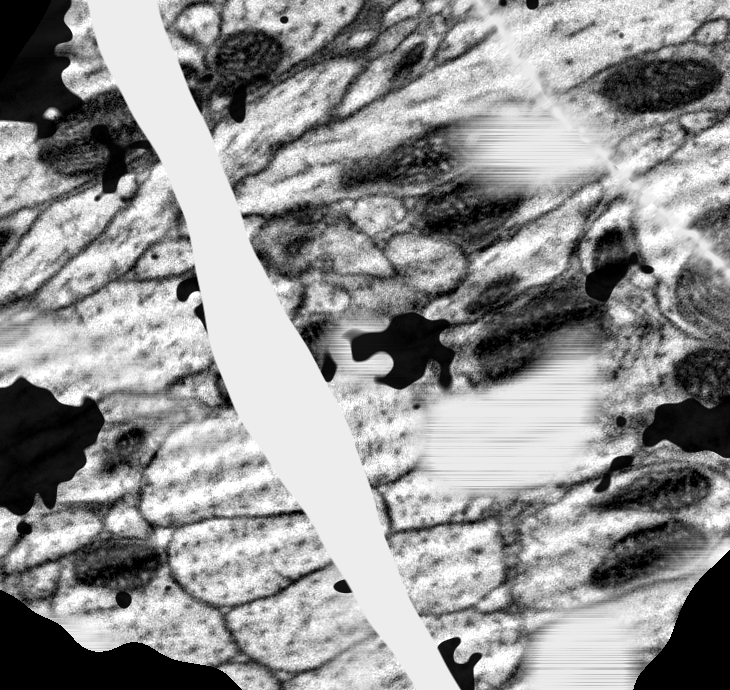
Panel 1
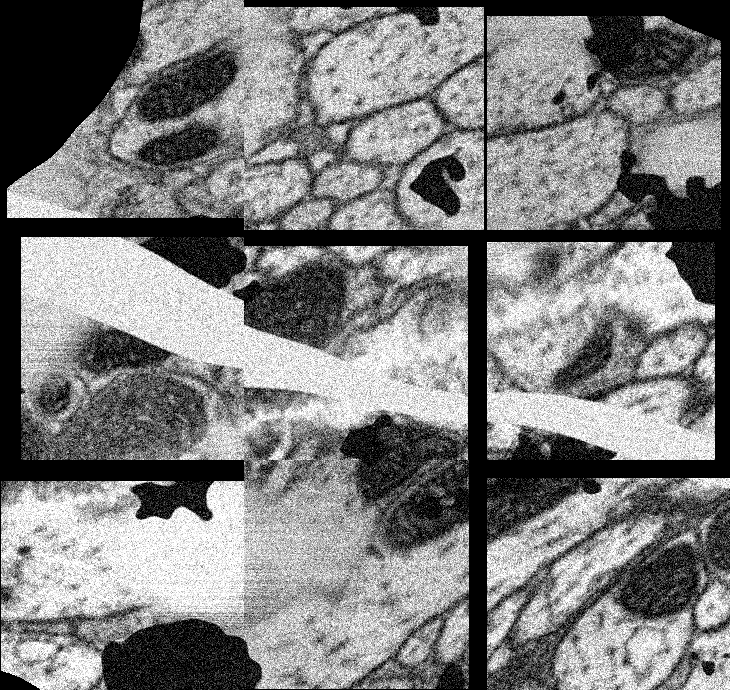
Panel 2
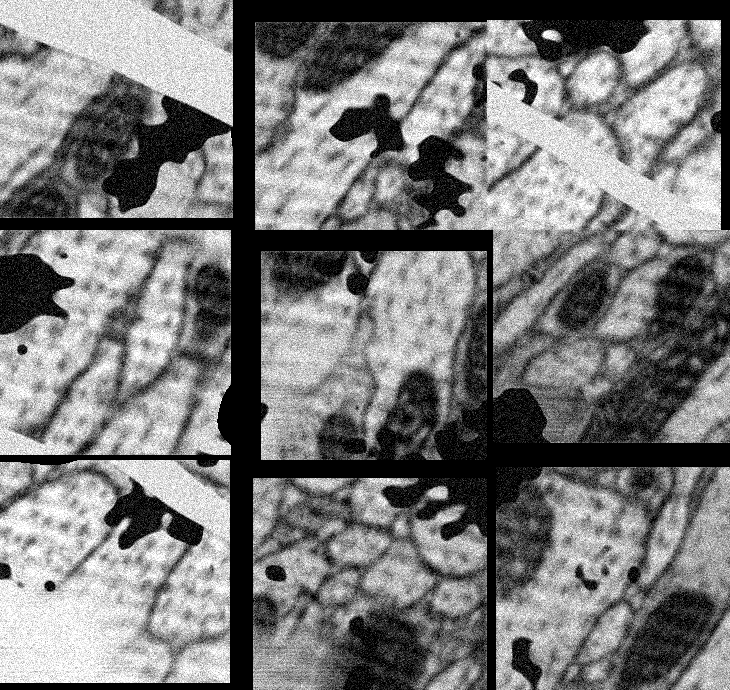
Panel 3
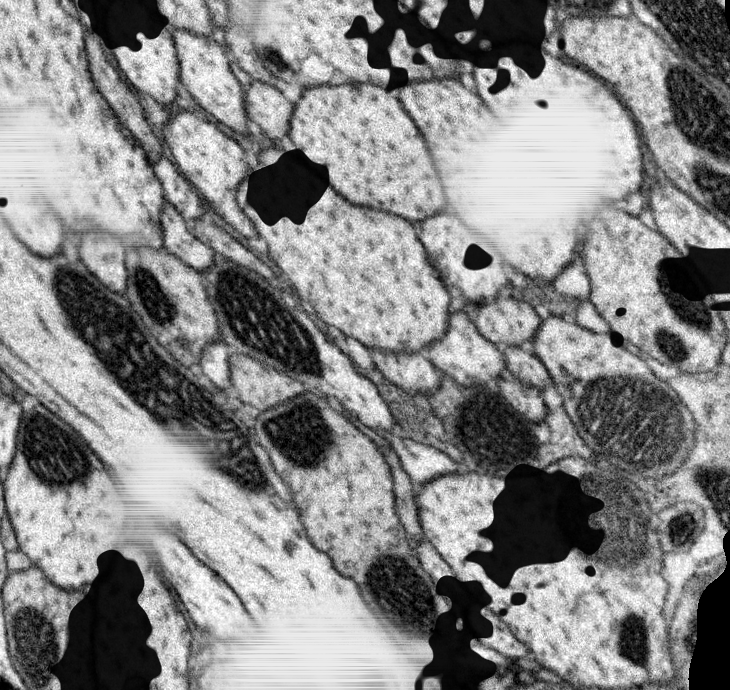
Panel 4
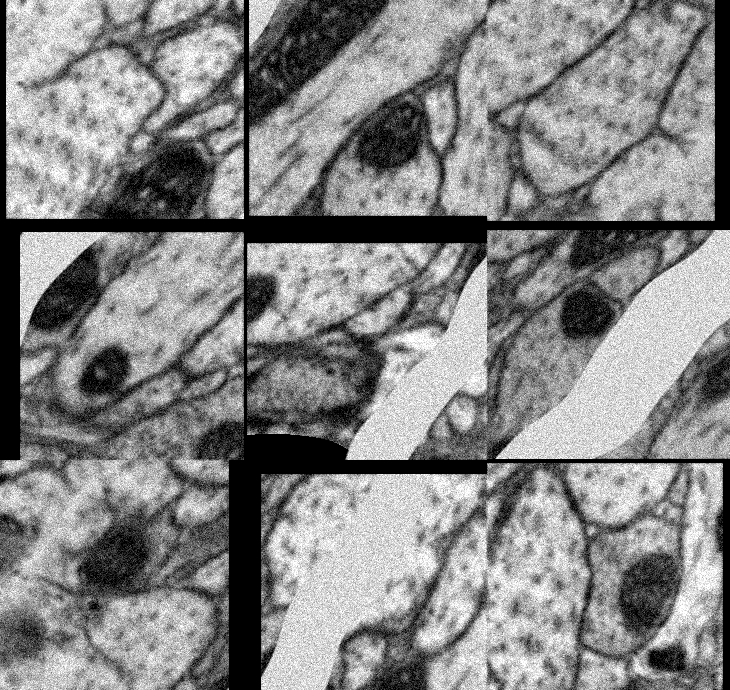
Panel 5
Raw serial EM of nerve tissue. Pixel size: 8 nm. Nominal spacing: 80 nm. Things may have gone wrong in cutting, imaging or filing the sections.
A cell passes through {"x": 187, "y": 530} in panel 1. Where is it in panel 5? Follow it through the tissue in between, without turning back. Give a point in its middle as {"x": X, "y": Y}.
{"x": 17, "y": 43}

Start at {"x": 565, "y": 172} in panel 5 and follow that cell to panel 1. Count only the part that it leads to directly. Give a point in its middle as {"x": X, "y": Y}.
{"x": 448, "y": 565}

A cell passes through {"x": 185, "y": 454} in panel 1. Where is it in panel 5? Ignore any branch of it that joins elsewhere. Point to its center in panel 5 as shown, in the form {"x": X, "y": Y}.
{"x": 29, "y": 171}

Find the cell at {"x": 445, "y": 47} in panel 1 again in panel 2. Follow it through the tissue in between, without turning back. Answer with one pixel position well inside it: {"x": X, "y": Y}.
{"x": 417, "y": 649}

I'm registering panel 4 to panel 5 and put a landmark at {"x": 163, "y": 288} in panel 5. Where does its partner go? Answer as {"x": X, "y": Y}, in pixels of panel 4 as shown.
{"x": 297, "y": 582}

